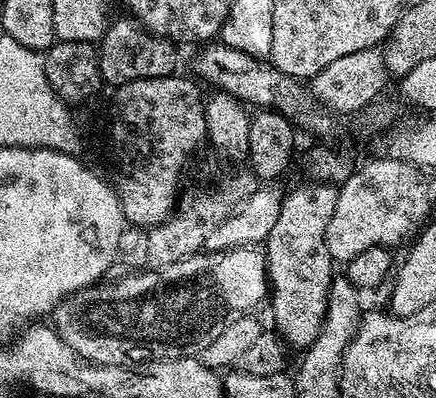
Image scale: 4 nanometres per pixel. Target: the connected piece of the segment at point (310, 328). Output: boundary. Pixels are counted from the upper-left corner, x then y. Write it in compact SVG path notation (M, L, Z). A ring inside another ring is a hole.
M315 183L316 185L296 185L284 193L278 211L278 220L270 231L266 242L268 259L268 284L270 286L270 305L272 301L272 317L276 320L275 332L279 333L285 345L293 350L307 351L318 339L322 331L322 323L328 306L328 292L334 276L334 262L326 247L326 227L330 223L330 215L334 215L337 186L332 183Z

